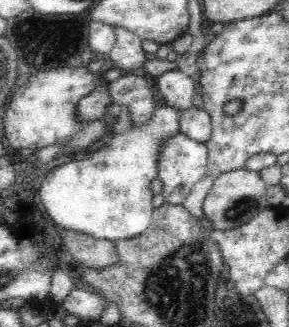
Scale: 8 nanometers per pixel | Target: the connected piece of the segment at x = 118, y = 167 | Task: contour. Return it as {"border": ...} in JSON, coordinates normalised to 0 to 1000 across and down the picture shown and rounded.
{"border":[[[547,321],[509,367],[398,416],[391,434],[377,434],[384,437],[377,453],[363,446],[356,459],[322,459],[301,486],[218,498],[159,520],[149,529],[135,593],[183,691],[211,691],[204,703],[246,703],[391,740],[457,731],[502,709],[522,688],[533,642],[526,621],[533,593],[516,581],[516,557],[543,538],[547,471],[561,446],[623,401],[626,352],[630,346],[612,330]]]}

